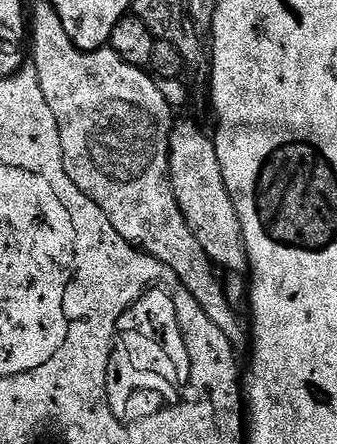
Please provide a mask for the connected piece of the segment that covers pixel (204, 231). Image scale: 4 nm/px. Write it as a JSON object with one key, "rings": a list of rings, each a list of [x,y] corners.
{"rings":[[[183,121],[180,125],[178,122],[171,131],[169,167],[171,186],[181,207],[181,215],[185,215],[189,231],[193,231],[197,243],[201,243],[212,265],[227,273],[246,274],[249,266],[247,248],[243,246],[243,228],[233,207],[233,199],[225,187],[215,142],[209,133],[198,129],[191,121]]]}

